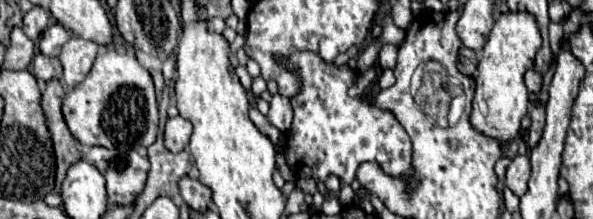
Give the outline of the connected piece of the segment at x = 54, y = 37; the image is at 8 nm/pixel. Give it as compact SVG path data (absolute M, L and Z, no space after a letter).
M50 25L42 37L40 37L40 53L46 57L58 57L62 45L70 39L72 35L62 27L62 25Z

